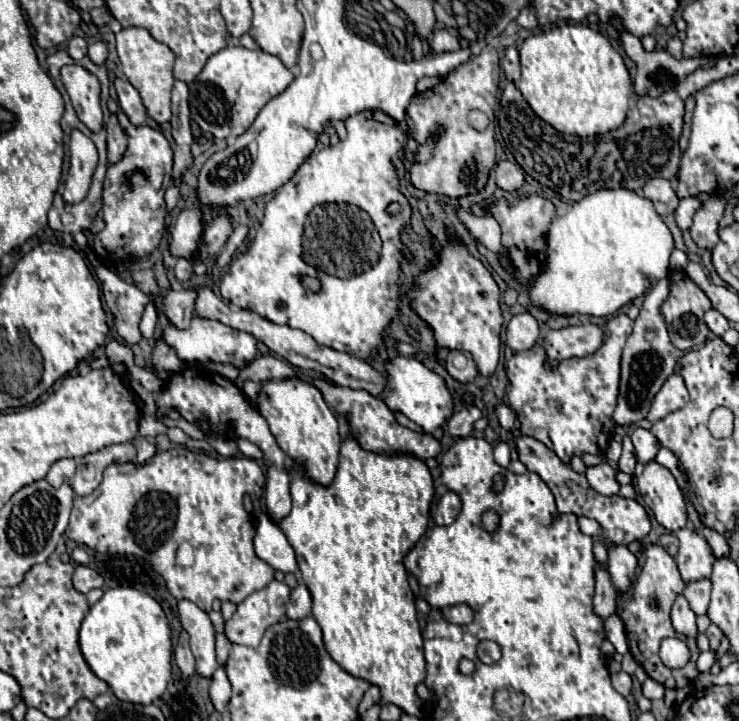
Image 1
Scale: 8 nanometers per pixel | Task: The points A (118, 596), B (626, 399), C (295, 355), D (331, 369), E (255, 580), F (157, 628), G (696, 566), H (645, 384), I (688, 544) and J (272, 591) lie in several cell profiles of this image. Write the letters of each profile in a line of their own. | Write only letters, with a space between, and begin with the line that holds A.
A F
B H
C D
E
G I
J

